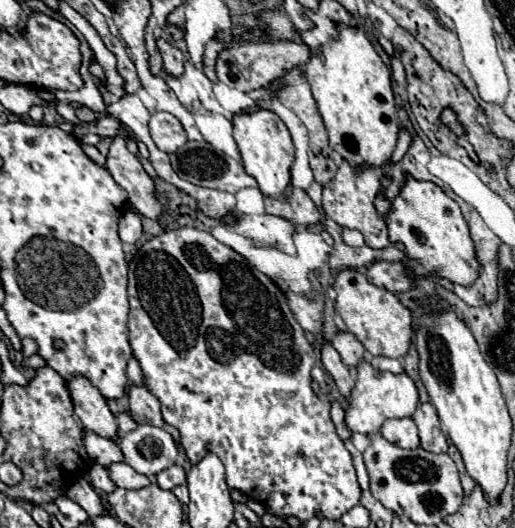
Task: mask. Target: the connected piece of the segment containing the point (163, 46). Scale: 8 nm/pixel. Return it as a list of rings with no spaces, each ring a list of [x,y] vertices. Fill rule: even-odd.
[[[159,38],[157,40],[157,48],[161,52],[161,58],[163,58],[163,72],[167,76],[181,76],[183,72],[183,64],[185,64],[185,58],[183,58],[183,52],[175,46],[171,46],[165,38]]]

